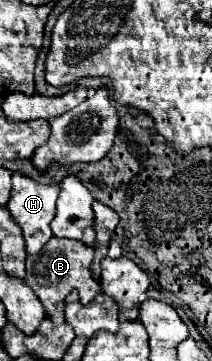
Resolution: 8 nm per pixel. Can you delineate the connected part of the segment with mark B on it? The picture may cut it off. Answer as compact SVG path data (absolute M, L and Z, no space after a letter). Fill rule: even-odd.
M52 237L36 255L28 255L24 279L32 287L32 291L40 297L42 305L46 307L46 315L54 317L58 325L64 321L64 299L72 289L82 287L88 289L100 285L90 273L92 259L94 259L94 247L88 247L82 241L58 239L58 237Z

